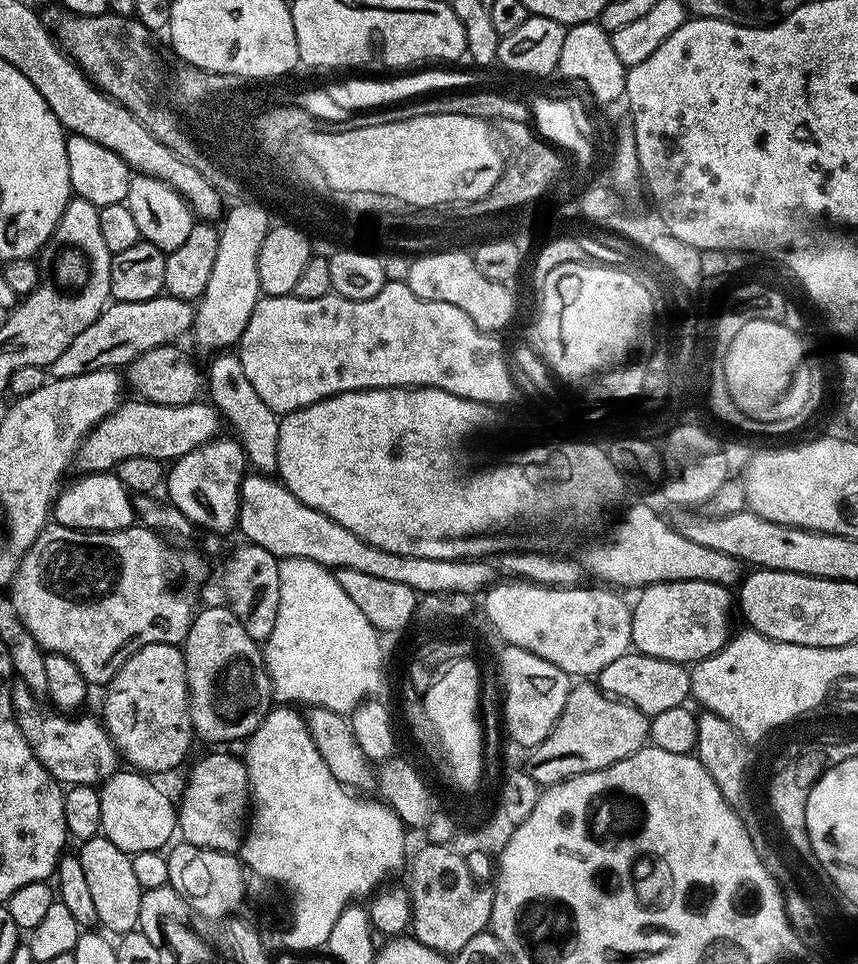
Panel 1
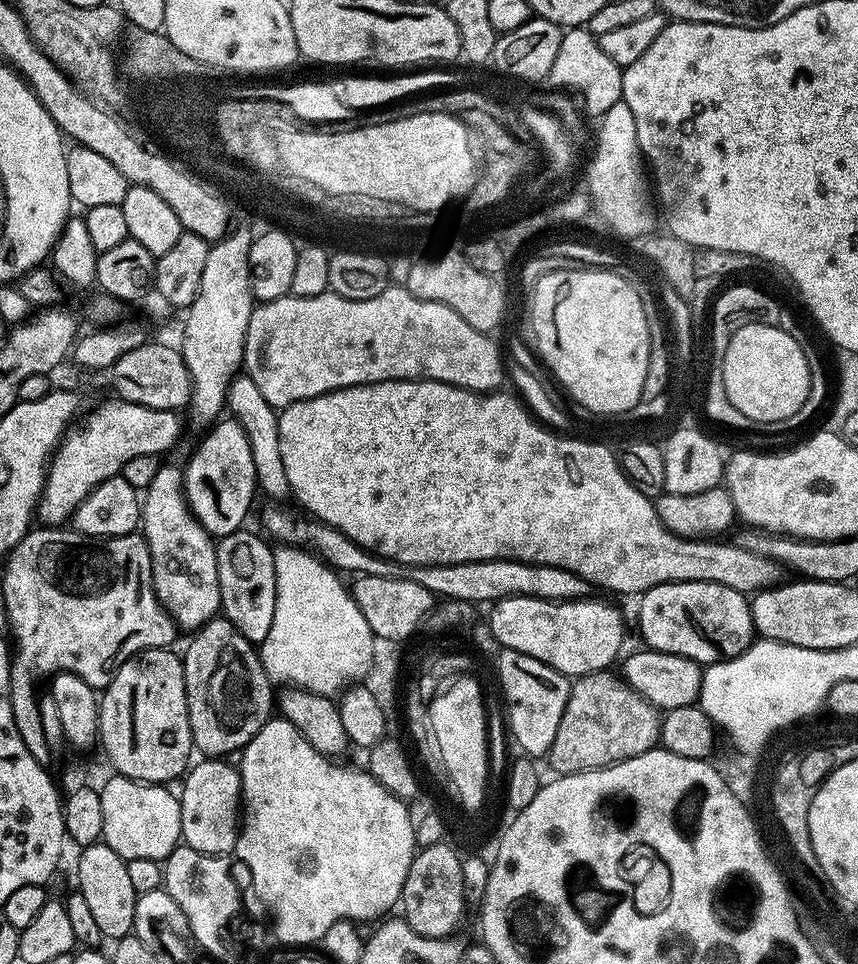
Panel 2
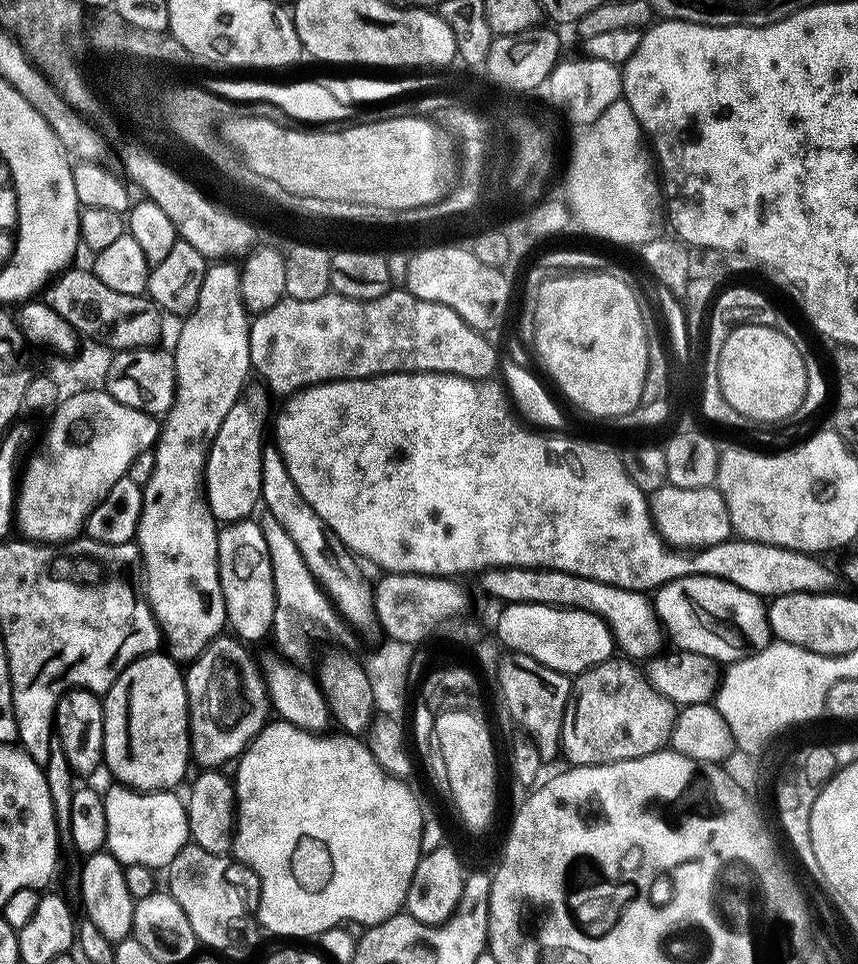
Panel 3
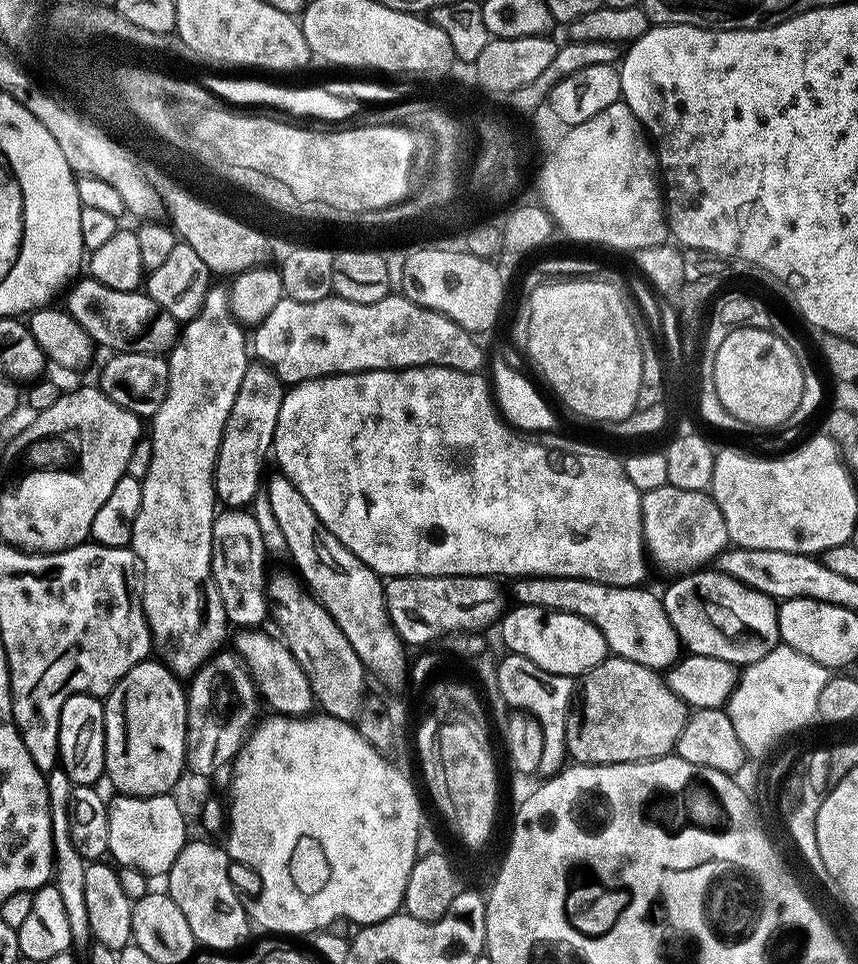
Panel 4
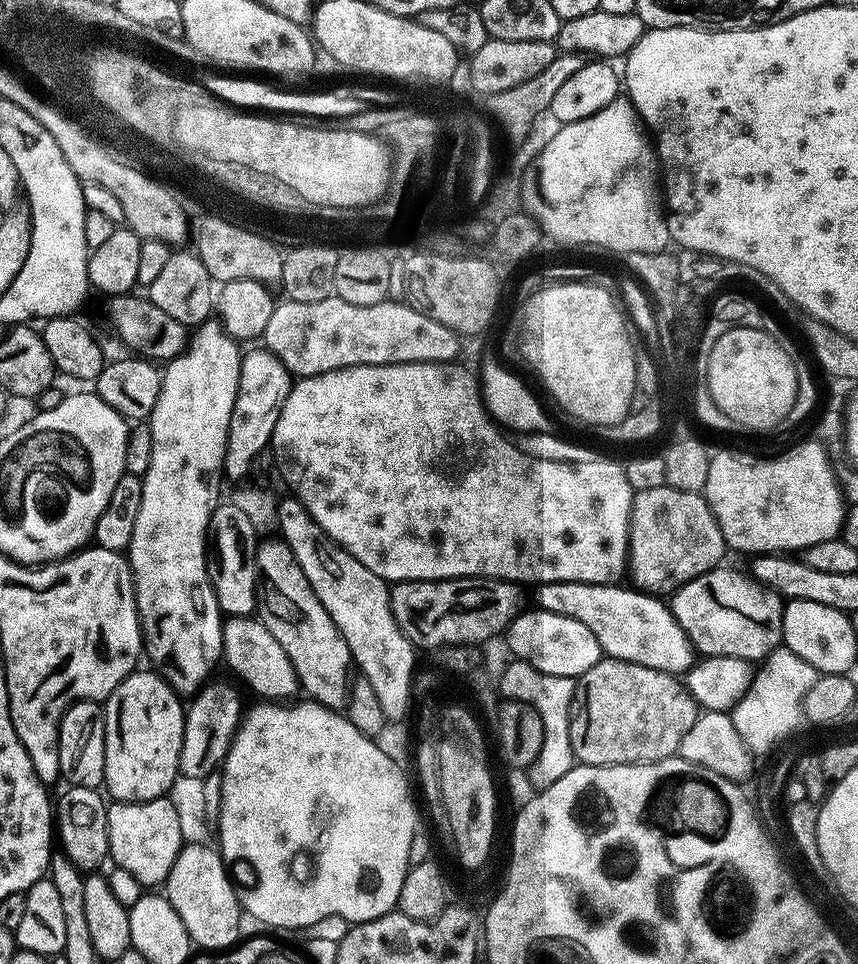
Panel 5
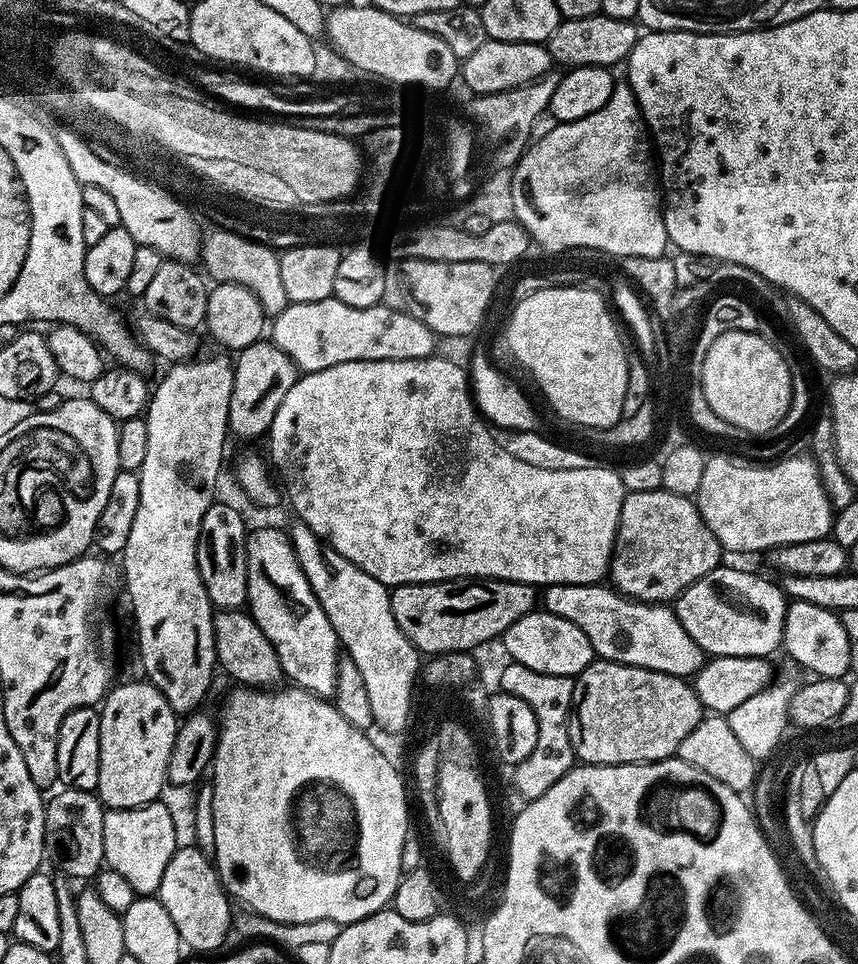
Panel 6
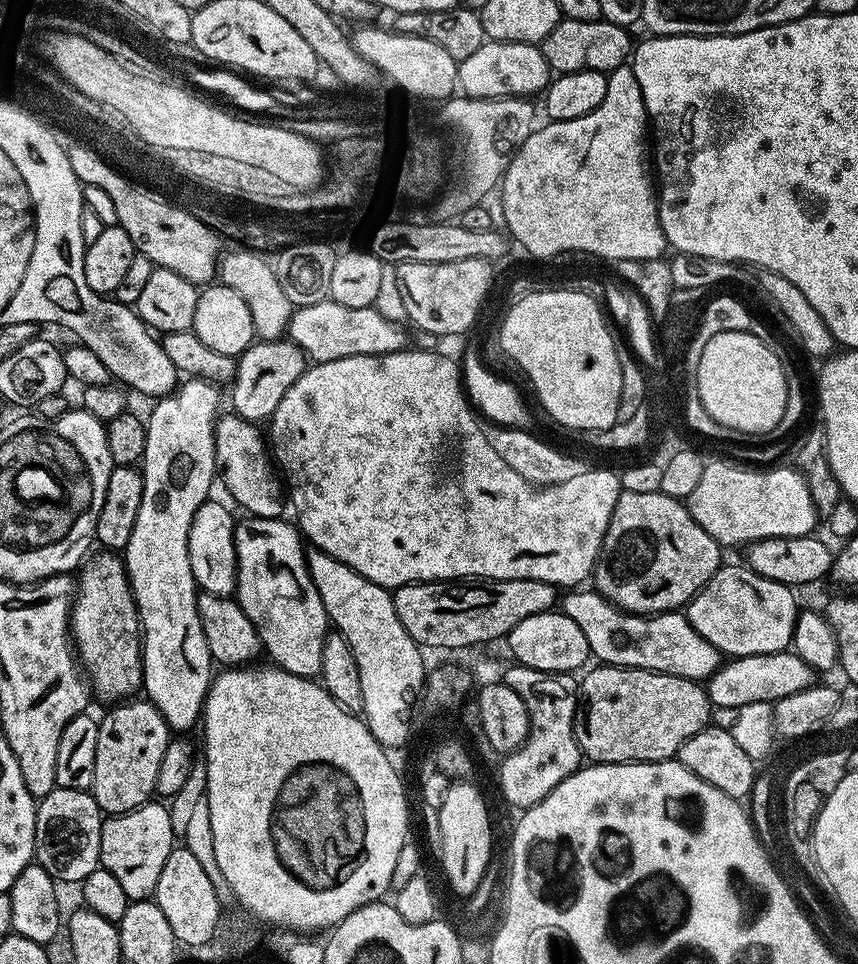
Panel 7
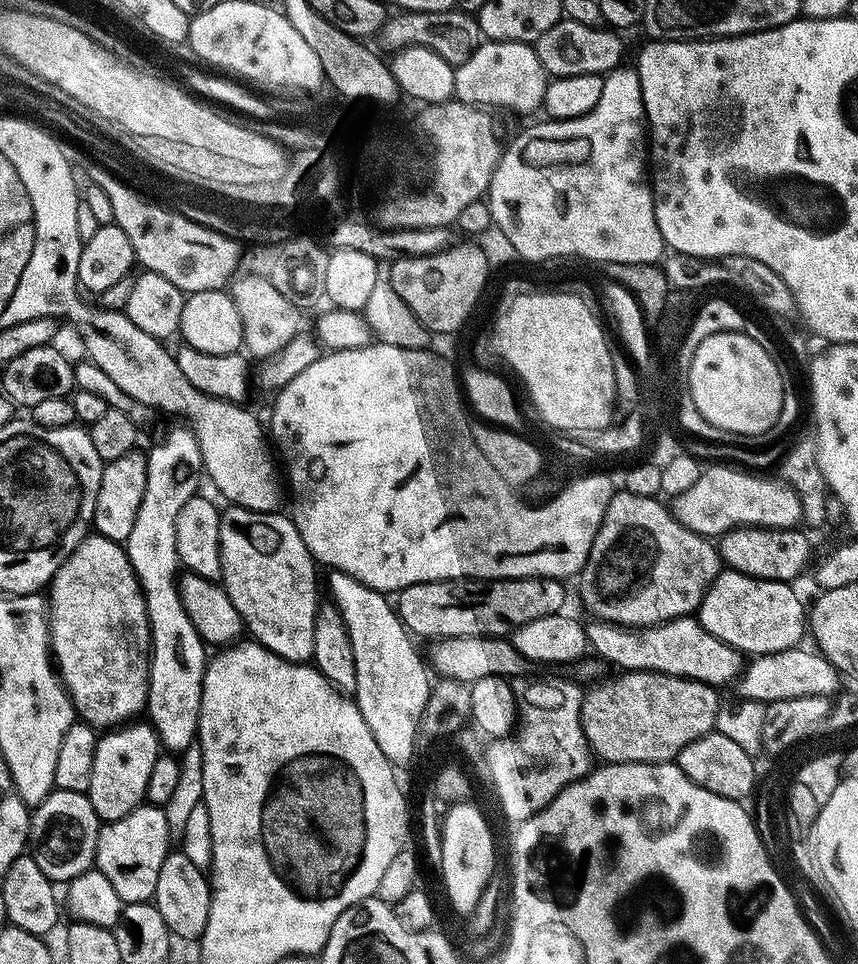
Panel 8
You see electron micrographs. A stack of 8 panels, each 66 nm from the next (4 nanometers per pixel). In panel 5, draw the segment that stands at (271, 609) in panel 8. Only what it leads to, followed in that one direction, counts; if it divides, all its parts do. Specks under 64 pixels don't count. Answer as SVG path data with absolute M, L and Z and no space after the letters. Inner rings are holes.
M268 538L256 546L256 565L260 567L263 583L268 583L268 592L276 600L285 600L296 611L300 620L264 620L266 630L278 638L278 646L286 650L286 658L296 668L296 676L300 679L303 695L311 698L324 708L344 710L350 704L350 680L348 671L353 671L350 646L346 646L346 638L334 626L330 614L318 602L314 590L310 590L310 582L306 582L306 574L302 574L302 566L294 558L290 546L283 539Z

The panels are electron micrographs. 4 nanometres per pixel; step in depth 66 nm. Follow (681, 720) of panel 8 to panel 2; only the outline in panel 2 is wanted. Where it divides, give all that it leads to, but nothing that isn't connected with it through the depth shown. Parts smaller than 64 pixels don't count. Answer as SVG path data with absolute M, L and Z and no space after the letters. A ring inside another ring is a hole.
M605 670L602 672L591 672L585 676L577 676L571 681L568 690L568 701L566 702L566 710L562 710L562 722L558 722L558 734L554 734L554 742L550 746L546 757L546 763L553 768L553 773L567 774L569 772L588 772L592 768L606 768L610 764L617 764L620 760L628 760L632 756L637 756L643 752L648 752L651 748L660 744L660 721L661 713L648 701L642 694L638 694L625 681L623 675L617 674L615 671Z

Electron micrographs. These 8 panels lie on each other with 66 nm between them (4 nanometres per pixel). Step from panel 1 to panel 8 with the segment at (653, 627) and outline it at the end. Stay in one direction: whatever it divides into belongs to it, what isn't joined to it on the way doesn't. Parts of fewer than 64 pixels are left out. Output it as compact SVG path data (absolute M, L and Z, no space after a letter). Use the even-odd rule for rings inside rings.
M722 570L700 603L700 625L741 654L765 656L795 648L806 636L806 604L792 587L783 580L759 580L741 572Z

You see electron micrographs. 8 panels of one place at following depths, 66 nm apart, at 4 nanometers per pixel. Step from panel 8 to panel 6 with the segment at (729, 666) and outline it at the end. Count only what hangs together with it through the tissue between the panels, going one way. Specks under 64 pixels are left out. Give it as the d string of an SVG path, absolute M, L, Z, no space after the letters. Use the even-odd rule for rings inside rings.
M603 583L547 585L542 592L542 608L558 618L574 622L574 626L590 638L592 651L601 660L613 660L681 678L695 677L706 663L705 652L696 645L694 638L690 638L690 634L686 634L671 607L631 600Z

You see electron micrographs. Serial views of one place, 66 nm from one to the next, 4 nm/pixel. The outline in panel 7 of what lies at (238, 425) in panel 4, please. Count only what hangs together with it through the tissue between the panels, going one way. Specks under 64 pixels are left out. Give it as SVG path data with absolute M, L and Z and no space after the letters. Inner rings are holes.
M287 338L254 342L237 359L236 377L230 385L231 411L243 420L267 421L274 414L278 402L282 402L284 391L302 375L305 367L306 357L303 350Z

